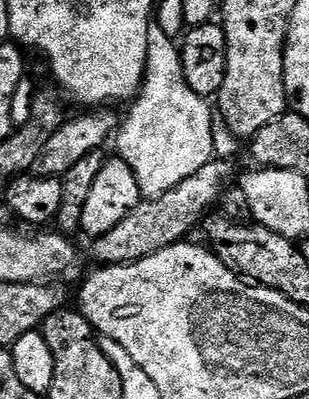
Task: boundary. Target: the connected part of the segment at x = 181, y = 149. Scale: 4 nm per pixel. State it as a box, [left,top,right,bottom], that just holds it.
[114,23,213,198]

